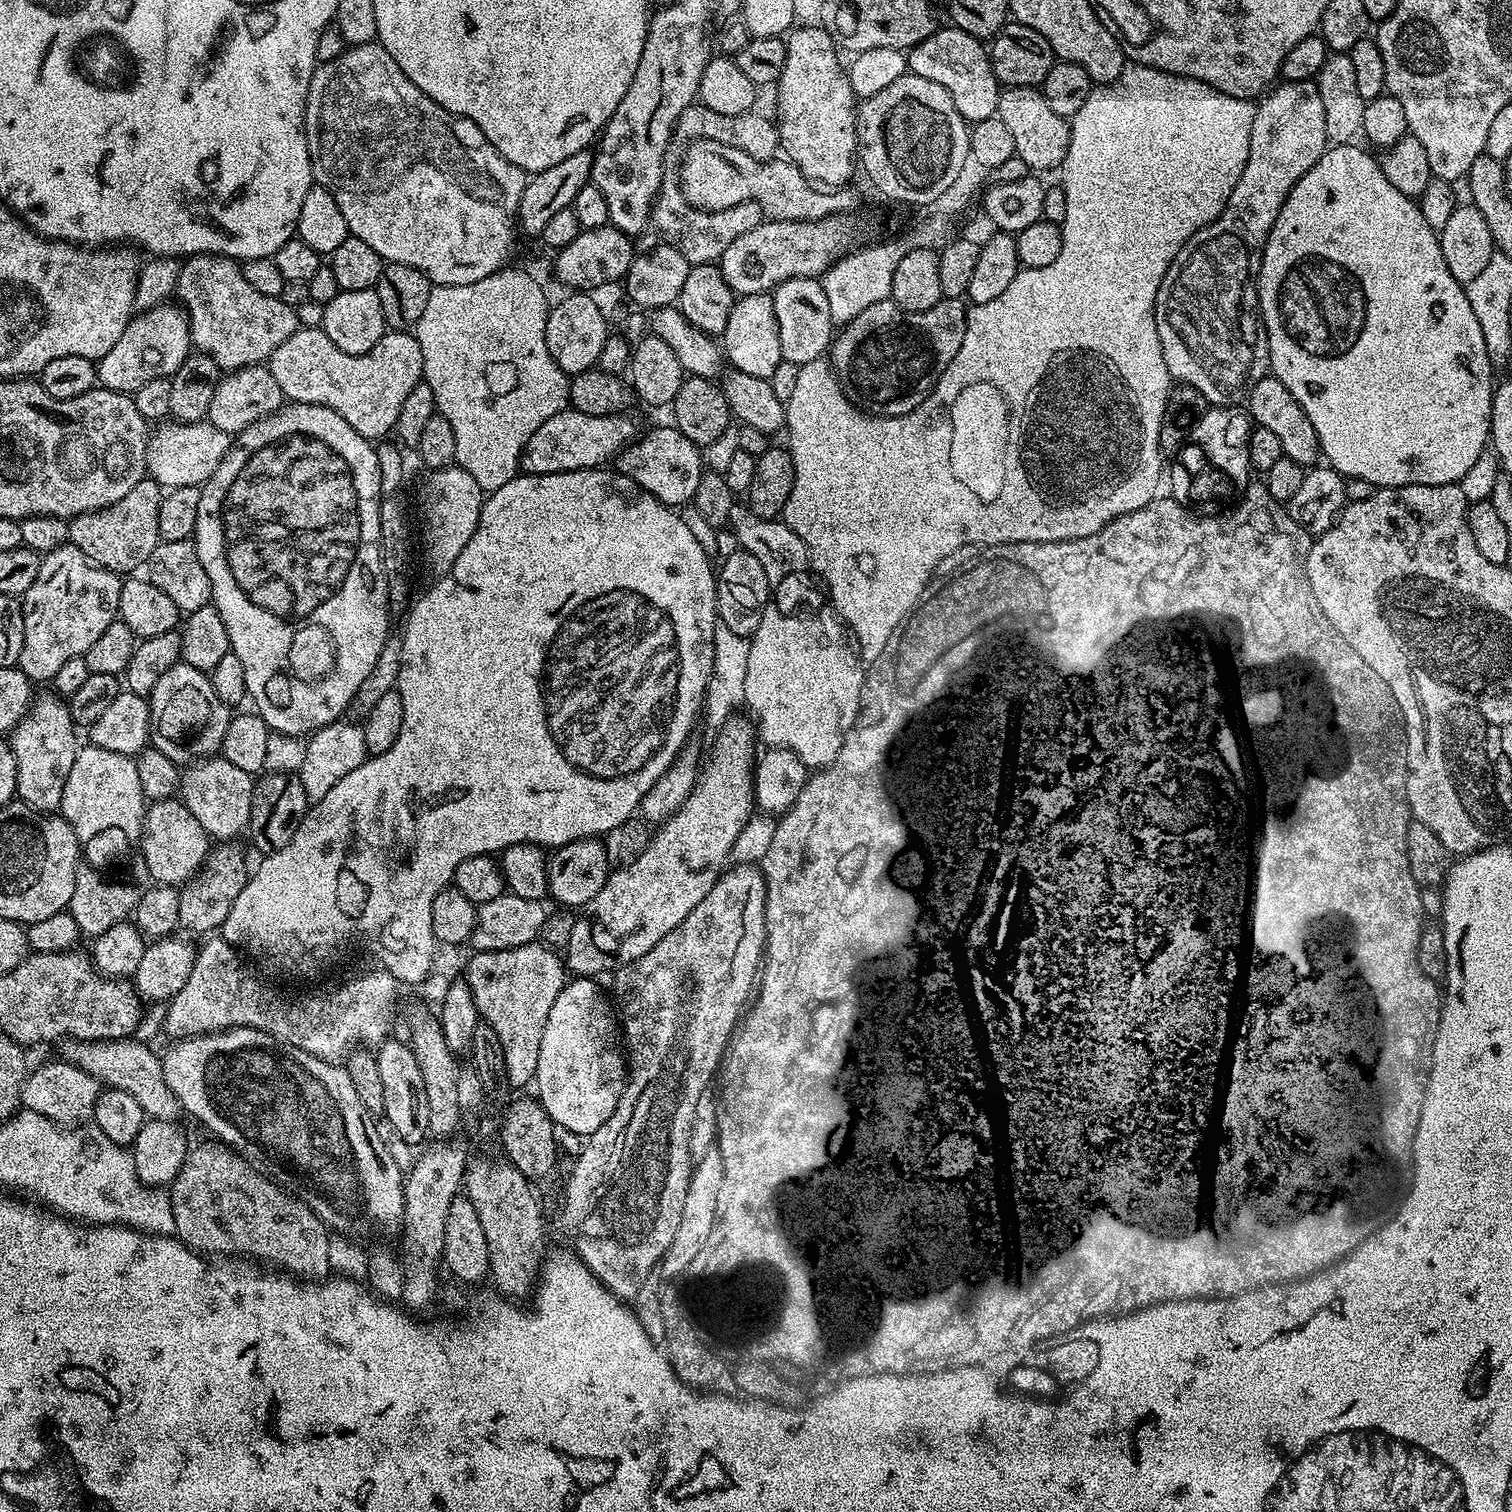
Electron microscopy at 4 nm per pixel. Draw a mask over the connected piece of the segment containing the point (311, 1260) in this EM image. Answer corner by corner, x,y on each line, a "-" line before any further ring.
221,1142
211,1143
201,1148
193,1147
170,1184
176,1236
193,1252
207,1254
212,1258
251,1258
256,1262
265,1260
268,1263
265,1265
275,1266
308,1282
325,1279
330,1272
329,1225
320,1220
318,1214
314,1214
314,1210
310,1210
310,1206
303,1204
295,1194
281,1188
263,1172
257,1172
239,1152
232,1151

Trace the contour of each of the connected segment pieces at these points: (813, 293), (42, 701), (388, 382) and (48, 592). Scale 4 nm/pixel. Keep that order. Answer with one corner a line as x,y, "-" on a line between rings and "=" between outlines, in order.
819,279
783,280
771,293
774,318
778,318
778,346
782,346
782,360
801,365
821,359
831,347
830,317
826,290
=
55,694
37,695
28,705
27,714
10,733
16,759
16,796
41,814
52,814
63,805
66,778
78,751
76,732
68,705
=
301,326
274,350
266,367
274,374
274,382
278,382
285,401
332,408
358,434
373,442
395,429
398,414
402,414
402,402
406,402
414,386
422,383
424,375
422,346
418,346
415,335
408,330
385,331
370,351
359,356
338,350
323,327
=
65,542
58,550
43,553
38,570
38,578
34,578
34,586
26,590
22,597
24,605
24,637
22,638
22,654
19,669
26,673
33,682
51,682
54,674
70,658
83,656
90,645
102,635
106,626
118,619
118,598
120,597
121,577
108,568
99,568
86,558
80,550

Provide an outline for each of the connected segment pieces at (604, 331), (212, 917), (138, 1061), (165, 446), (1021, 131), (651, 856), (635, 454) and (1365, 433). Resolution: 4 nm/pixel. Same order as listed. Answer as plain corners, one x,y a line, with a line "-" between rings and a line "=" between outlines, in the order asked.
572,290
560,301
553,303
548,309
546,318
546,346
558,362
558,366
569,377
577,376
588,368
595,368
601,362
600,355
608,344
608,324
604,321
604,312
595,300
595,295
584,290
=
236,842
217,843
204,860
204,867
188,881
186,886
180,888
178,918
183,931
212,934
223,925
224,919
234,906
234,898
242,894
250,875
250,864
248,868
247,862
244,861
244,852
238,845
=
134,1038
118,1040
73,1040
61,1043
61,1059
89,1072
96,1080
111,1089
134,1094
147,1117
175,1121
182,1109
177,1096
166,1086
163,1059
142,1042
=
207,419
192,423
157,423
148,437
147,475
168,490
199,486
210,478
210,474
214,474
218,462
222,462
229,447
229,433
218,430
218,426
209,424
=
1005,87
1000,93
1000,101
996,107
996,115
1006,122
1006,130
1014,138
1016,156
1026,162
1033,173
1045,174
1059,169
1066,158
1066,150
1070,142
1070,124
1065,117
1054,114
1046,103
1043,91
1039,87
1010,88
=
732,718
719,729
720,737
712,748
712,757
703,761
692,792
680,808
651,833
646,850
642,850
642,854
638,854
632,863
609,871
602,890
598,890
595,898
586,905
588,921
577,919
576,925
570,930
566,943
566,968
569,973
580,978
598,976
600,972
612,972
631,960
642,958
642,954
658,946
658,942
680,925
690,910
702,902
702,898
706,898
718,878
714,867
731,857
732,847
742,826
754,812
754,728
747,719
744,720
=
675,426
652,428
643,436
644,433
639,438
633,440
627,448
620,449
614,460
615,467
624,476
629,476
640,489
648,492
651,496
658,497
664,504
669,506
691,505
695,498
695,491
698,488
699,479
702,478
706,471
701,449
690,438
686,438
686,434
679,432
=
1349,142
1329,147
1328,151
1322,154
1322,158
1318,158
1314,167
1306,174
1302,174
1302,178
1298,178
1298,182
1294,186
1294,190
1290,190
1282,210
1278,210
1278,218
1274,222
1268,240
1262,249
1258,291
1260,293
1260,315
1264,321
1264,329
1268,331
1270,372
1271,375
1276,376
1284,383
1286,390
1290,390
1290,394
1294,394
1294,398
1298,398
1302,410
1306,410
1306,418
1310,418
1310,422
1314,422
1314,430
1318,430
1323,459
1335,468
1341,476
1345,478
1366,478
1366,482
1374,482
1382,488
1397,488
1407,484
1454,484
1463,478
1466,470
1470,470
1470,466
1474,466
1474,462
1478,462
1478,458
1485,452
1486,445
1490,440
1492,393
1494,391
1492,375
1494,375
1494,369
1490,362
1490,354
1486,354
1486,338
1482,338
1482,329
1478,326
1478,317
1474,315
1474,310
1470,310
1465,285
1459,284
1454,278
1454,274
1450,274
1450,266
1446,266
1446,258
1442,258
1437,229
1426,222
1419,203
1413,197
1402,194
1402,190
1398,190
1398,186
1394,186
1390,182
1390,178
1386,178
1386,174
1380,168
1379,159
1375,155
1372,157
1370,153
1363,152
1360,148
1355,148
1356,146
1355,143

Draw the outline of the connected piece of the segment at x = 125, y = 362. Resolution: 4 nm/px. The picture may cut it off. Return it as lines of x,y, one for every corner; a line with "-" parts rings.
165,302
137,311
126,330
122,330
122,338
114,342
114,350
110,350
99,360
99,383
115,392
135,394
140,387
154,378
171,378
190,355
191,348
192,335
183,307

